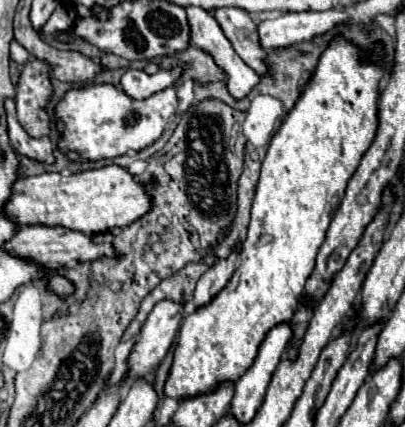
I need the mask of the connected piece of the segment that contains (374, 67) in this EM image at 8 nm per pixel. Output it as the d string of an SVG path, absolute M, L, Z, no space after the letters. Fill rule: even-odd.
M343 35L329 41L297 105L287 113L271 139L251 207L247 237L241 245L239 265L229 279L229 285L225 285L225 289L221 289L209 305L193 309L181 323L171 375L165 383L167 397L183 399L207 393L221 381L237 381L253 363L265 333L277 323L293 317L299 307L297 301L303 293L305 281L309 279L309 273L313 273L313 261L317 259L321 241L325 241L325 229L329 229L333 211L341 203L349 177L355 173L365 149L369 149L377 133L377 101L381 93L381 79L385 75L383 57L383 43L375 43L373 49L365 53Z

